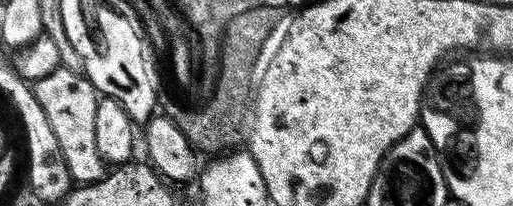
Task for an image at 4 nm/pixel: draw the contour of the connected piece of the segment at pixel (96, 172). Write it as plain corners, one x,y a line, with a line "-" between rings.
60,66
55,73
36,80
35,94
39,105
43,105
43,113
47,113
47,121
51,121
51,129
55,129
55,137
59,137
59,149
63,149
65,164
74,184
84,185
102,179
107,174
107,163
101,158
99,149
96,148
95,117
99,92
93,86
93,82
85,78
81,71
72,71

